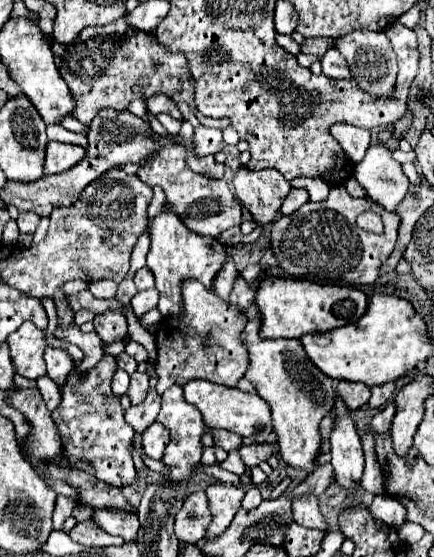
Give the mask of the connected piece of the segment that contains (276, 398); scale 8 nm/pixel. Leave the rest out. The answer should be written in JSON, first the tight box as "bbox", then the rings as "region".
{"bbox":[241,316,337,472],"region":[[[259,316],[249,320],[241,334],[243,344],[247,346],[251,356],[245,378],[257,388],[257,394],[271,408],[281,460],[291,468],[313,472],[317,456],[321,452],[319,422],[335,408],[337,392],[333,388],[333,380],[327,378],[317,366],[313,366],[299,340],[261,340],[259,324]]]}

